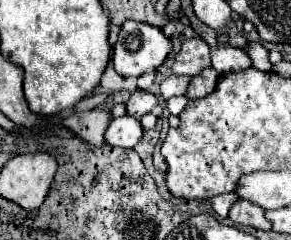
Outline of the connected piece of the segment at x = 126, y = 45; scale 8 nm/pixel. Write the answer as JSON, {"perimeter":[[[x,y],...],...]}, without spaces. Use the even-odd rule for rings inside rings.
{"perimeter":[[[129,19],[113,45],[113,65],[121,77],[139,77],[159,69],[171,51],[173,41],[159,27]]]}

